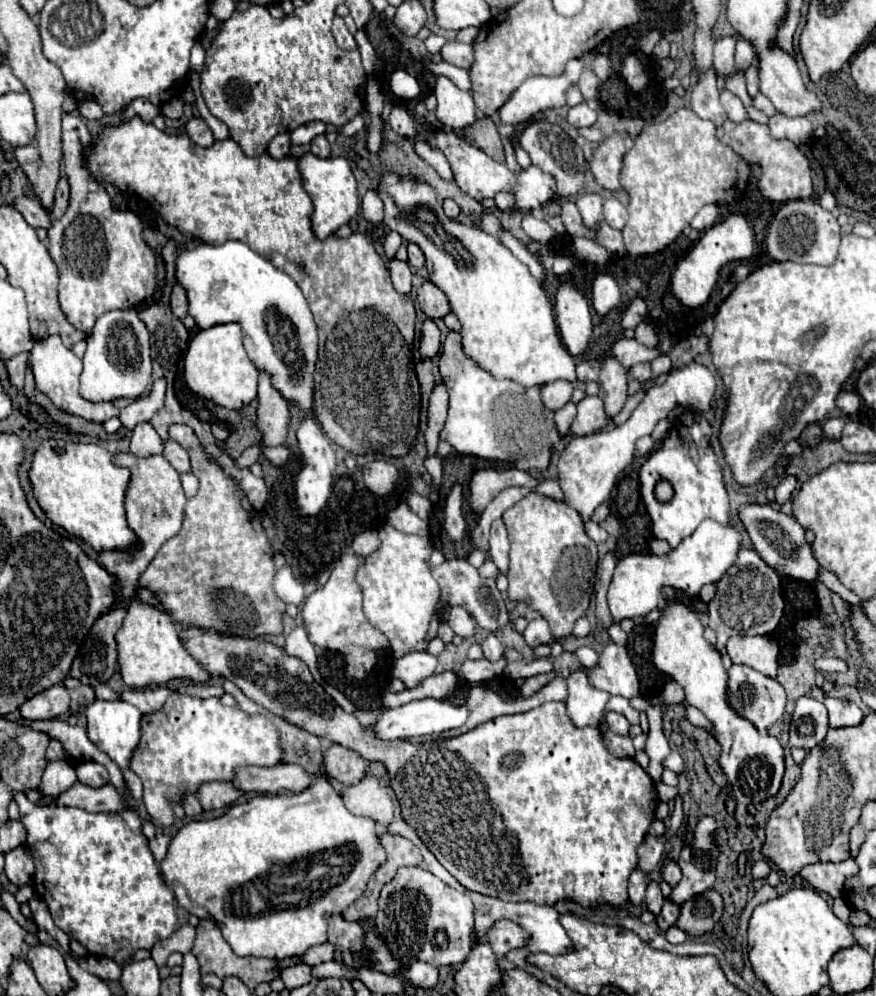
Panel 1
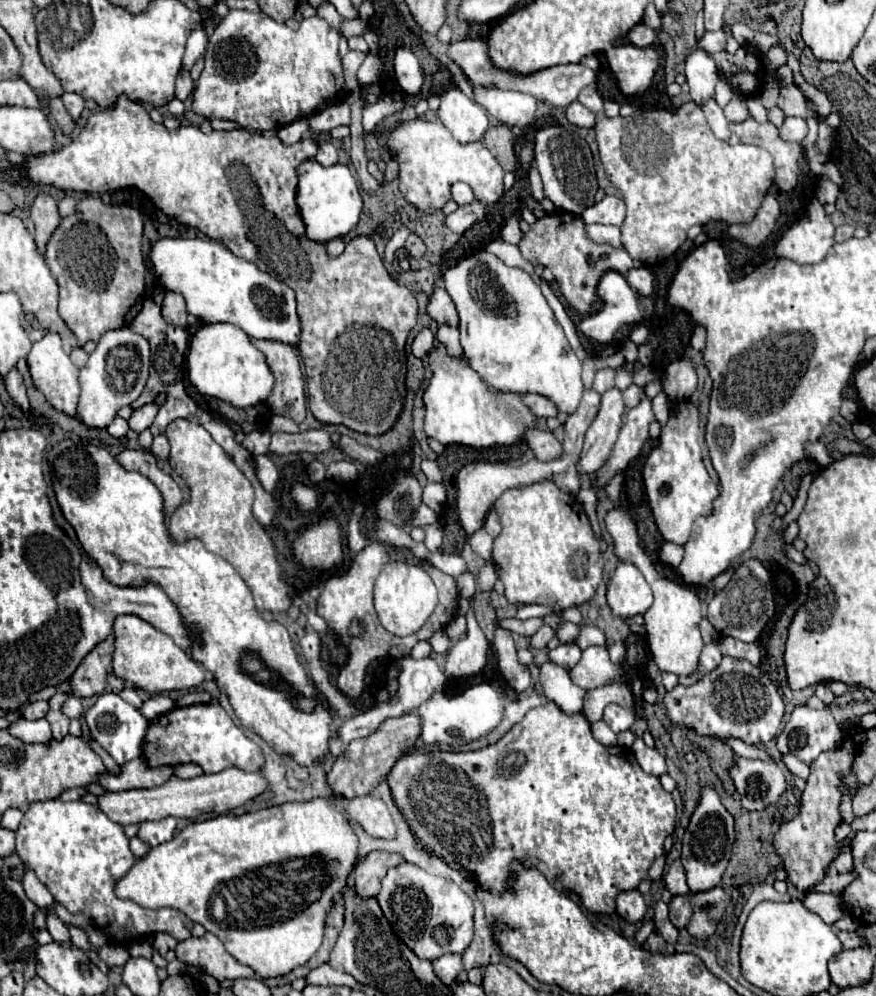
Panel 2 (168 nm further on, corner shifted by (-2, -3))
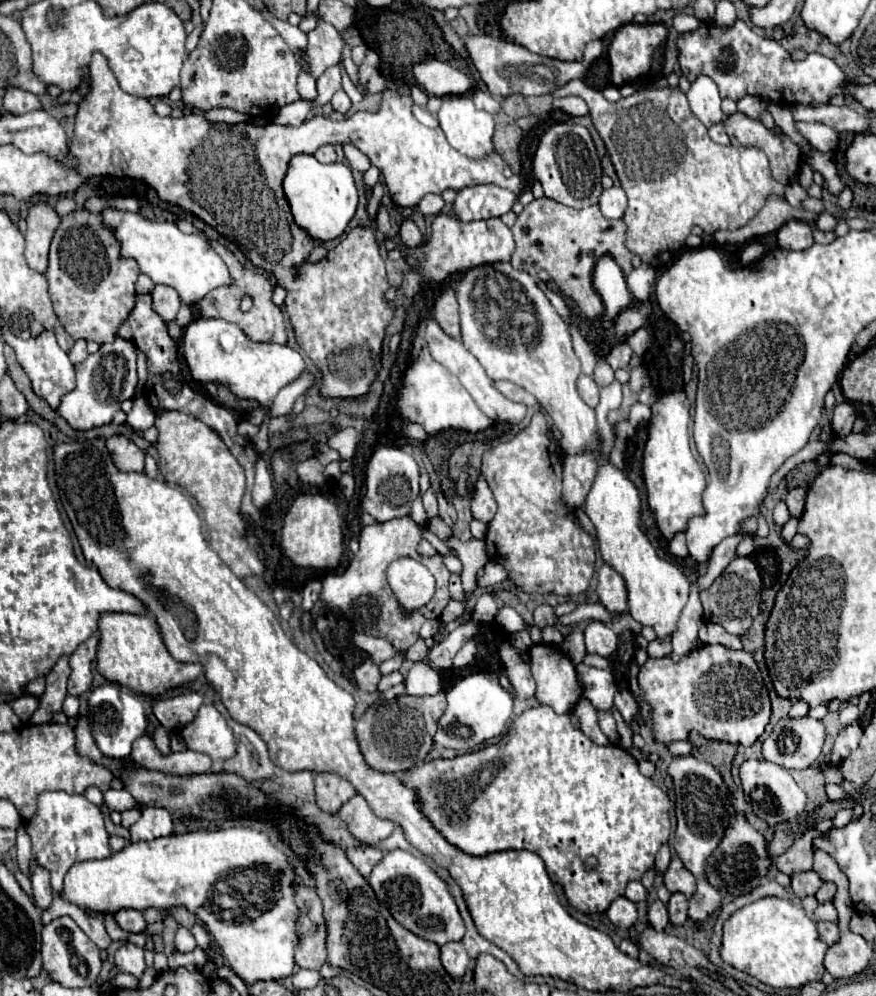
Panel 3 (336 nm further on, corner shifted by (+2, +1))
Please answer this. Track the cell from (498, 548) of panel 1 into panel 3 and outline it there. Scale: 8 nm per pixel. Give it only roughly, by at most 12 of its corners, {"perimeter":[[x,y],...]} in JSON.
{"perimeter":[[483,477],[471,495],[473,517],[489,523],[497,503]]}

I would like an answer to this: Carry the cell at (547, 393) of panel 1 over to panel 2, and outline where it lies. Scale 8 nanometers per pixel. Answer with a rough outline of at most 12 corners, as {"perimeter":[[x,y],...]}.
{"perimeter":[[521,395],[521,401],[537,417],[557,415],[555,407],[543,395]]}

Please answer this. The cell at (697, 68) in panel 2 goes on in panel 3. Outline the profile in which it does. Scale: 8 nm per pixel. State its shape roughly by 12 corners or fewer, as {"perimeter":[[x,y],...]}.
{"perimeter":[[699,75],[687,91],[705,127],[725,119],[717,85]]}

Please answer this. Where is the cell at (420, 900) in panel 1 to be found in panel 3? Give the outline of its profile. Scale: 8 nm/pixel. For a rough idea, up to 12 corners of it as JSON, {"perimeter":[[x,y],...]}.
{"perimeter":[[409,851],[369,877],[399,925],[439,947],[465,923],[449,885]]}

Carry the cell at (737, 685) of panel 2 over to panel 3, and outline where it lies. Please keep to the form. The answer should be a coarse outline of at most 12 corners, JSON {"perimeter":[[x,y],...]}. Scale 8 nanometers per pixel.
{"perimeter":[[753,655],[649,657],[639,685],[665,745],[695,729],[747,747],[769,723]]}

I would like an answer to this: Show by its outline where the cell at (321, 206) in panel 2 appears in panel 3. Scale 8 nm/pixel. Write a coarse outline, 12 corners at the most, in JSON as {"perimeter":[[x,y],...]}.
{"perimeter":[[289,161],[283,189],[315,241],[339,237],[357,209],[345,163]]}

